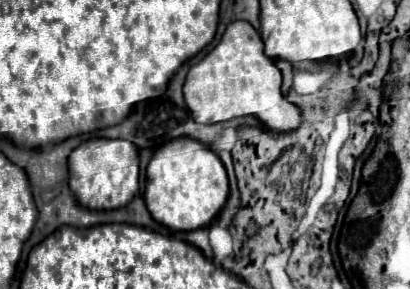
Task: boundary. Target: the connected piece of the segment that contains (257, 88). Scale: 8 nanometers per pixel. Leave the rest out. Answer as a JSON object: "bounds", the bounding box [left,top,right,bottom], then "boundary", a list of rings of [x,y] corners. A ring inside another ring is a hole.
{"bounds":[184,21,300,131],"boundary":[[[234,21],[226,27],[220,43],[196,65],[190,67],[184,83],[184,99],[196,123],[218,123],[232,117],[254,115],[270,131],[292,131],[300,125],[300,111],[280,91],[282,75],[274,61],[264,55],[264,45],[248,21]]]}

